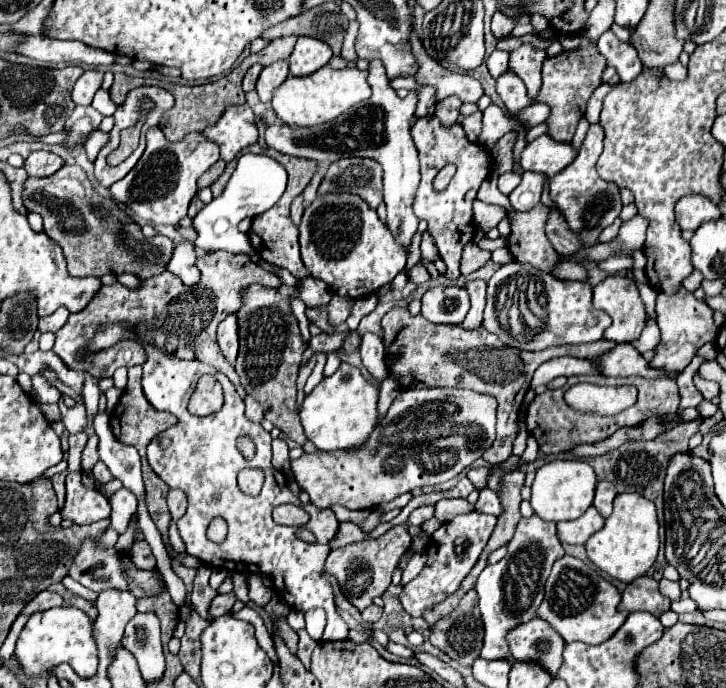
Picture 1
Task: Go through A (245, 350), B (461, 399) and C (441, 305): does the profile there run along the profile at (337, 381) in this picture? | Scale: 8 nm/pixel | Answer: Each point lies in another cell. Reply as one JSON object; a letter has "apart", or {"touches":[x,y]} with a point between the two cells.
{"A":{"touches":[301,424]},"B":{"touches":[353,446]},"C":"apart"}

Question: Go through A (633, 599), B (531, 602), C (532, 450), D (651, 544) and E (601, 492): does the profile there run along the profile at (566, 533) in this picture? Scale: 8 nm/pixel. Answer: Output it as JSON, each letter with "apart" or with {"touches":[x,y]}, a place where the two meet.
{"A":"apart","B":{"touches":[556,534]},"C":"apart","D":{"touches":[596,532]},"E":{"touches":[598,511]}}

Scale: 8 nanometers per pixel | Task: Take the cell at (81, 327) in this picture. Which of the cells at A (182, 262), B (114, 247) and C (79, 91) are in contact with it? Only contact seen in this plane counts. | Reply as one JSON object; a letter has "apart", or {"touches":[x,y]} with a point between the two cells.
{"A":{"touches":[182,281]},"B":{"touches":[155,276]},"C":"apart"}

